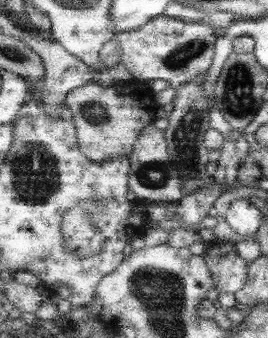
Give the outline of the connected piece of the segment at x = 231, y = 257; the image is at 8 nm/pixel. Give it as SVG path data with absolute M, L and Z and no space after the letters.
M211 242L203 259L214 278L213 288L219 293L235 294L246 284L249 262L238 255L234 246Z

